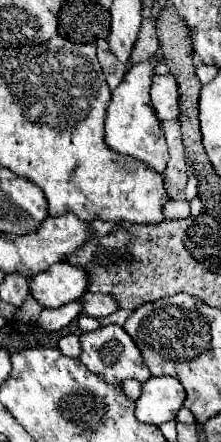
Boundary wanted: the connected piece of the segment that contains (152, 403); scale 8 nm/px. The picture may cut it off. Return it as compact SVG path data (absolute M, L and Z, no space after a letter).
M174 376L150 378L142 386L142 396L136 400L136 418L144 424L162 426L176 418L184 406L186 390Z

